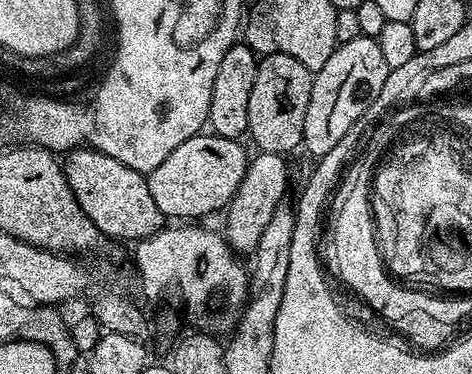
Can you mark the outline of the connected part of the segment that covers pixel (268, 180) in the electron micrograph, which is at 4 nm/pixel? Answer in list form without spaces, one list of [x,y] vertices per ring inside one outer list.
[[[257,152],[249,160],[246,175],[242,175],[242,183],[238,183],[238,191],[234,191],[234,199],[229,203],[223,214],[223,232],[229,245],[241,255],[251,255],[256,252],[258,239],[262,239],[262,231],[270,223],[274,215],[274,207],[285,200],[284,191],[288,187],[288,165],[279,153]]]

